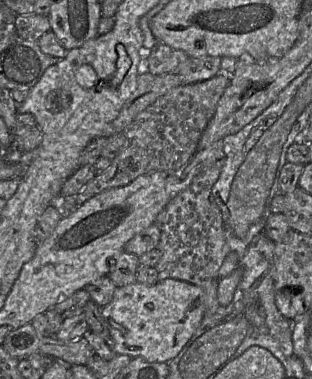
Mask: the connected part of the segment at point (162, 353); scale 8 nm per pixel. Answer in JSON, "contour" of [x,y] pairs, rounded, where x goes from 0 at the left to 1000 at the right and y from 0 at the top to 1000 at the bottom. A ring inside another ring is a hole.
{"contour":[[[558,734],[506,739],[497,749],[433,744],[372,757],[356,797],[324,813],[372,934],[529,958],[587,921],[644,855],[657,823],[654,763]]]}

